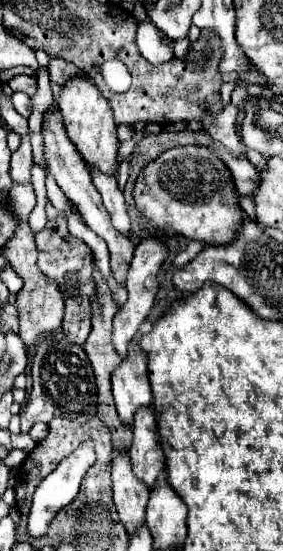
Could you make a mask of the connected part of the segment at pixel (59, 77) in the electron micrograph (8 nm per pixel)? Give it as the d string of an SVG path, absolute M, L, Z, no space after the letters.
M51 59L49 75L51 75L51 83L55 83L55 85L65 85L65 81L73 79L73 77L87 77L87 73L77 69L73 63L67 63L65 59Z

